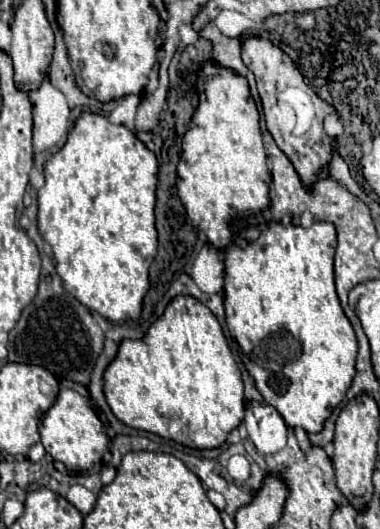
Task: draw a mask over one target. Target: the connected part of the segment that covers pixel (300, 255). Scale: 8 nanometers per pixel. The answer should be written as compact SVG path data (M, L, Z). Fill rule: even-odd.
M316 221L308 229L294 223L288 227L270 223L256 241L250 241L246 247L230 245L224 251L226 325L232 339L240 347L240 359L264 401L282 415L290 429L304 429L306 433L318 433L322 429L332 409L346 397L346 391L354 379L358 343L350 321L338 305L334 289L334 251L334 225L322 221ZM282 377L286 377L290 385L284 391L278 391L278 385L272 385L270 381Z

